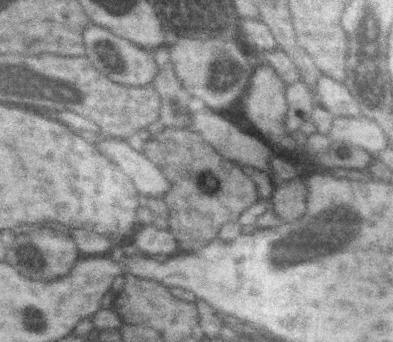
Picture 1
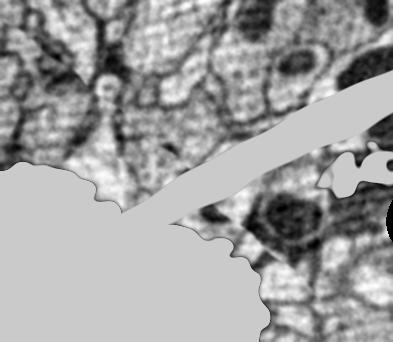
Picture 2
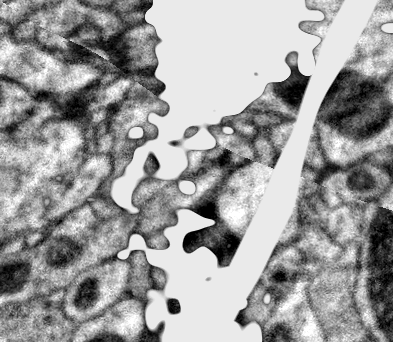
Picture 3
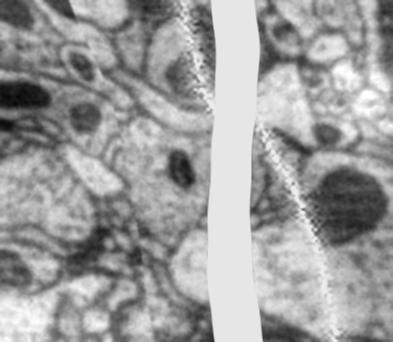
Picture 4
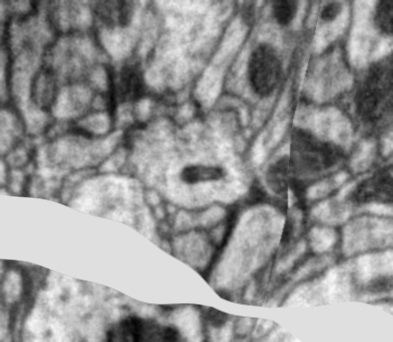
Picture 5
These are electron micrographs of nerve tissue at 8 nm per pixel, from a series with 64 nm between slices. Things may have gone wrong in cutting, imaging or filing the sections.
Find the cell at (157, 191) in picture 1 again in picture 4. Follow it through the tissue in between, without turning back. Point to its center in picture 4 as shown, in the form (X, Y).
(101, 181)

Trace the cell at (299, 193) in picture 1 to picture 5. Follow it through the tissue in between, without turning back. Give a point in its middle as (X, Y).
(195, 250)

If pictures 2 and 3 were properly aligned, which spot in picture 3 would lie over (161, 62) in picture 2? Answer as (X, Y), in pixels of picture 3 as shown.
(79, 152)

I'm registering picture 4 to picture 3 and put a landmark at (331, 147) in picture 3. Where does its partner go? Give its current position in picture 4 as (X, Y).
(314, 167)

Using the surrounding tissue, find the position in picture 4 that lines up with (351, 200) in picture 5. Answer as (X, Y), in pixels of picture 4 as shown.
(297, 10)

